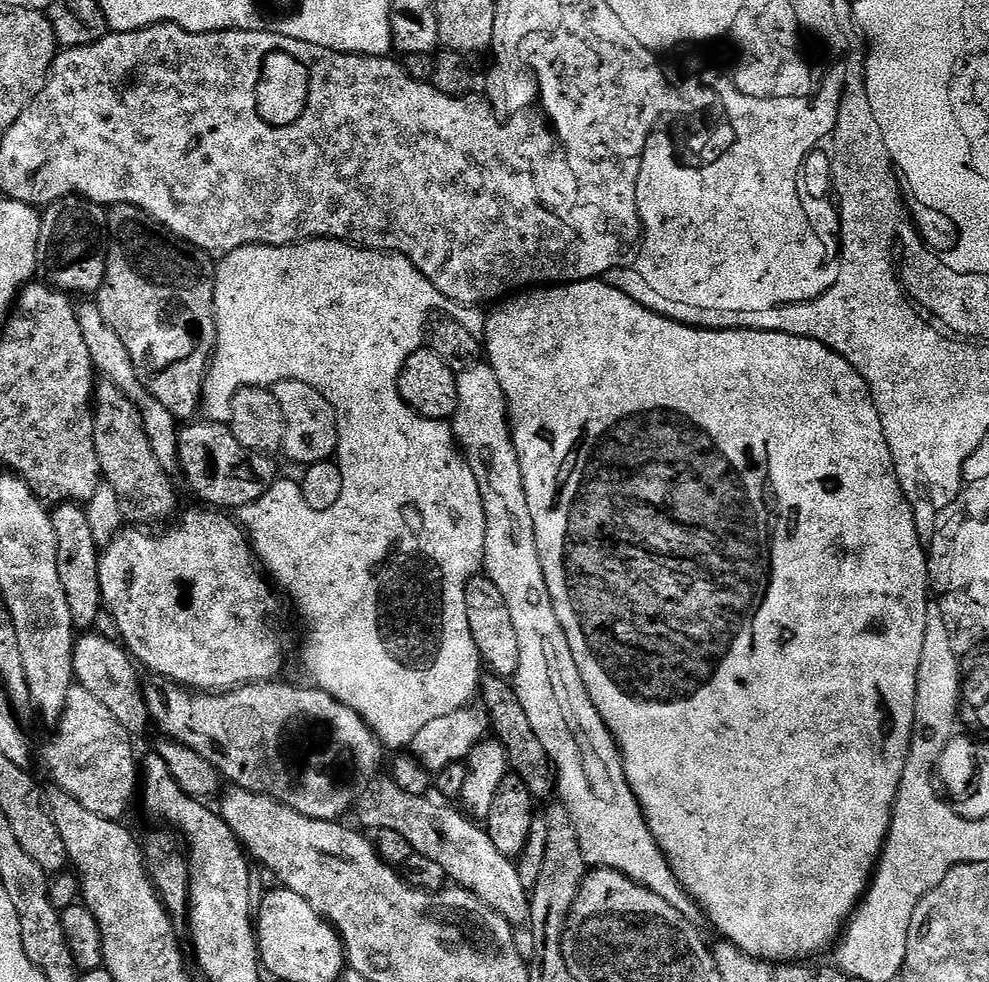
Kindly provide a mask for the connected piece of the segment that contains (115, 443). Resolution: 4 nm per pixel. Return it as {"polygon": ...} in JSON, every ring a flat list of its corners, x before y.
{"polygon":[[107,382,97,383,92,421,100,474,103,483,112,488,114,494,118,494,118,506,125,521,133,520,136,526,144,526,147,520,171,521,177,515,173,477,164,471,158,458,154,458,150,438,146,438,144,420,134,402,122,394,118,386]]}

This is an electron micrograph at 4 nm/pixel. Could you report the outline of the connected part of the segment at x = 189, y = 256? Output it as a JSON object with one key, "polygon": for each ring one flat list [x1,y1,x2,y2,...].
{"polygon":[[113,204,107,209,107,212,106,243,108,246,108,261,106,262,104,281,100,291,95,293,94,302,102,310,102,318,106,318,106,322,110,322,114,334,118,334,118,338,122,338,123,345,130,352,130,358,136,367,136,373,139,374,140,381,143,382,148,393,154,398,158,398,158,402,162,402,162,406,166,406,166,410,170,410,170,414,174,414,177,421,191,421,201,407,204,394,204,379,208,376,208,366,213,352,216,351,216,311,214,310,216,264,209,253,204,252,200,248,193,248,191,244,181,240,179,236,173,236,167,228,163,228,159,222,152,219,151,216,147,216,141,208,136,208,132,204]]}

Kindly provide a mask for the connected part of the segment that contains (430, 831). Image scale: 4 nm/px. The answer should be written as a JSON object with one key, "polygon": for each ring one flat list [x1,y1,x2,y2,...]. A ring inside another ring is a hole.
{"polygon":[[380,778,359,801,358,813,361,822,368,828,394,830,394,834,402,834,402,838,410,842,415,855,438,862,455,887,473,892,486,906,490,906,490,910,506,918,509,924,527,925,532,901,529,888,522,886,517,861,501,854,498,846,490,842,488,831,475,819,469,818,459,807,452,807,456,806,431,795,406,794,406,790,398,790,391,778]]}

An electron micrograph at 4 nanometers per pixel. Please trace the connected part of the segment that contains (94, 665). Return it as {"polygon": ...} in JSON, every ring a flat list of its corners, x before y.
{"polygon":[[84,634,76,641,72,649,72,671,79,687,86,689,130,734,144,732,150,728,148,707,144,701,142,676,139,676,137,665,131,655,115,639,99,634]]}

